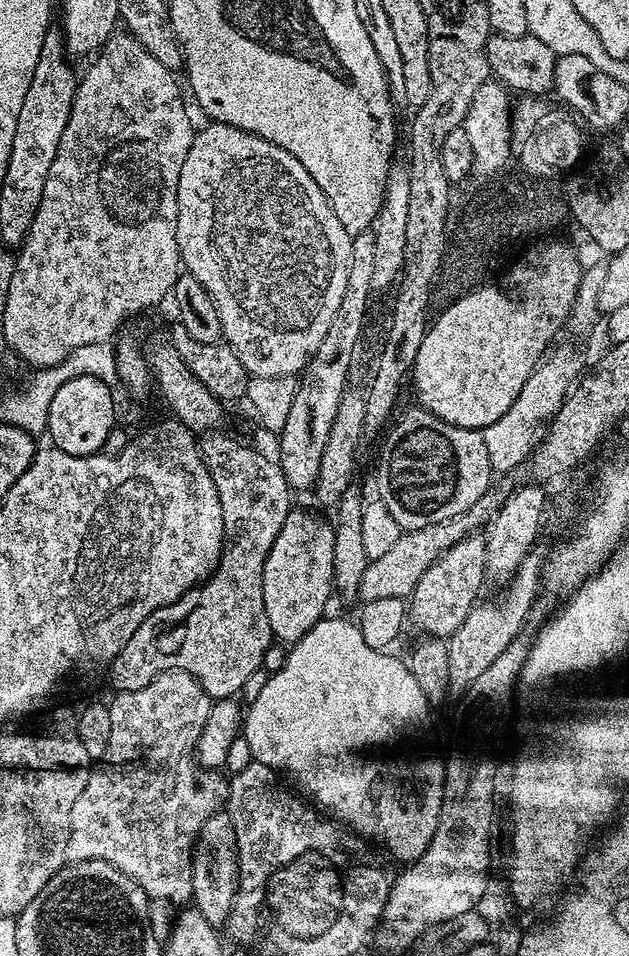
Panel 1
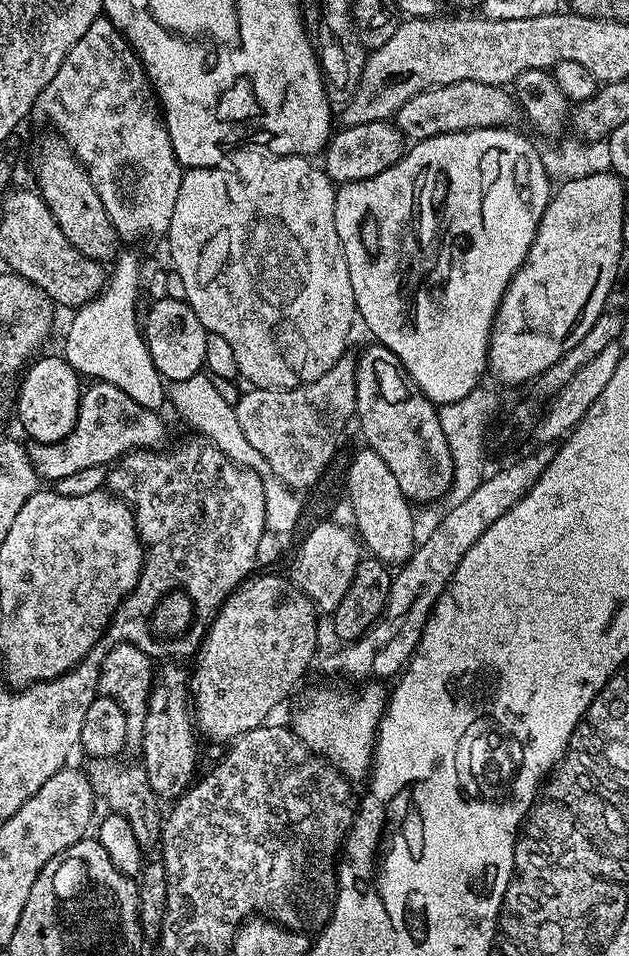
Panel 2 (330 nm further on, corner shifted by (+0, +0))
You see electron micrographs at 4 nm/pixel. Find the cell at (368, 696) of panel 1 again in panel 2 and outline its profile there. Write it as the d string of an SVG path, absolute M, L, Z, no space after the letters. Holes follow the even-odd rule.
M365 683L361 687L364 689L353 696L330 688L320 688L293 714L290 721L290 727L300 741L311 752L323 756L341 777L349 781L363 781L372 770L376 731L380 729L380 717L384 715L386 703L386 692L376 684L379 683Z

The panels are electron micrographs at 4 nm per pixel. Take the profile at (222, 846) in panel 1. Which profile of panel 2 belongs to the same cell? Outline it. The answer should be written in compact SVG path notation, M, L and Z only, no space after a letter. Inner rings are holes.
M164 662L152 675L152 688L148 696L146 718L139 735L142 757L140 763L146 770L147 781L159 799L177 799L193 783L196 773L196 738L194 710L188 672L176 662Z

